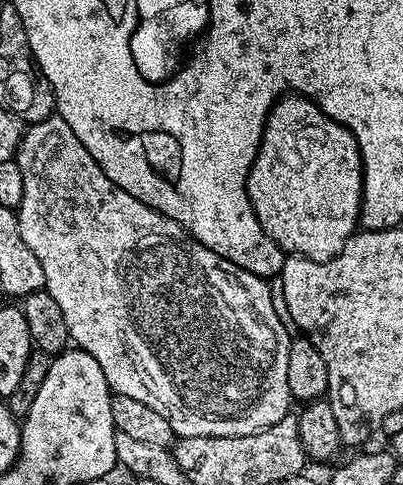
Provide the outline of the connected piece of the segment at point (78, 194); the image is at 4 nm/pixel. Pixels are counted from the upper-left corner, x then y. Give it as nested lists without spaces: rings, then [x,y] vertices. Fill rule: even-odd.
[[[51,115],[43,121],[35,121],[23,132],[22,141],[18,144],[16,160],[20,167],[20,175],[24,175],[24,199],[16,210],[20,239],[28,243],[32,255],[40,259],[40,267],[44,267],[44,289],[64,313],[67,323],[69,340],[75,346],[88,351],[89,357],[100,363],[100,371],[104,379],[108,379],[111,390],[115,394],[126,395],[133,400],[147,404],[152,411],[168,419],[172,431],[179,438],[183,437],[243,437],[264,431],[290,412],[292,398],[288,391],[288,359],[292,337],[280,323],[280,315],[276,315],[276,307],[272,303],[270,285],[263,278],[252,275],[252,271],[244,271],[228,259],[216,255],[204,243],[200,243],[191,233],[186,232],[183,225],[177,225],[163,213],[156,212],[152,207],[140,203],[128,191],[116,187],[108,175],[88,155],[88,147],[76,139],[76,131],[64,123],[64,119]]]

